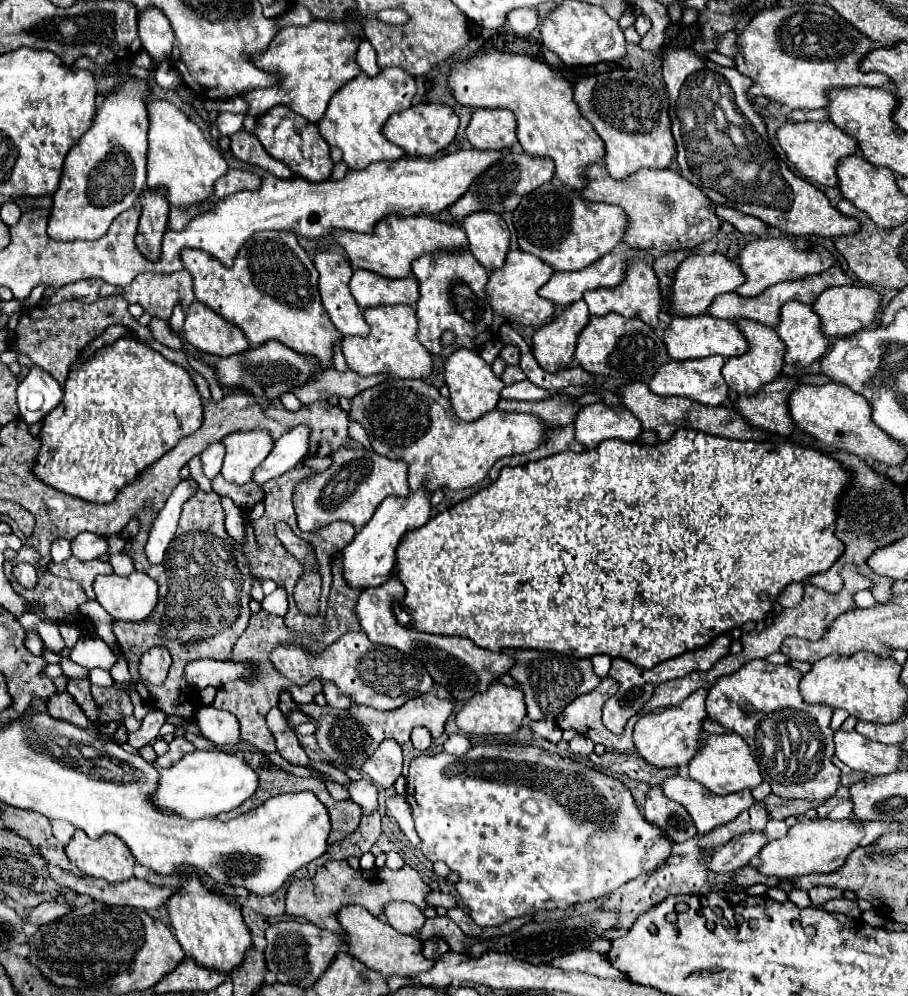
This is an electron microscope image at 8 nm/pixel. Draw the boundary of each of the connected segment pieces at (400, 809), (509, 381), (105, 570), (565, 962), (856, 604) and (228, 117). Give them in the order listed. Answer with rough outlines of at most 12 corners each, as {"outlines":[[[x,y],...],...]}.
{"outlines":[[[405,795],[387,799],[387,811],[395,817],[413,847],[421,845],[413,827],[411,807]],[[507,365],[501,379],[505,385],[513,385],[525,379],[519,365]],[[69,557],[51,563],[57,577],[77,581],[89,599],[97,575],[111,575],[107,561]],[[581,949],[551,965],[603,979],[627,979],[605,953]],[[871,591],[853,595],[853,609],[865,609],[875,605]],[[221,113],[215,123],[221,135],[231,137],[243,127],[245,115]]]}

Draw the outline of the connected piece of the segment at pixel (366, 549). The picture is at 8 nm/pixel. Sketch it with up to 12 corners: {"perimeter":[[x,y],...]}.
{"perimeter":[[431,493],[387,497],[343,549],[351,587],[395,573],[407,531],[431,519]]}

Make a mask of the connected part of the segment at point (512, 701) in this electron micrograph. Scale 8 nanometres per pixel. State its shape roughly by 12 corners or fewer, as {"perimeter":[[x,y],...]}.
{"perimeter":[[503,683],[457,713],[471,735],[509,735],[525,719],[523,693]]}

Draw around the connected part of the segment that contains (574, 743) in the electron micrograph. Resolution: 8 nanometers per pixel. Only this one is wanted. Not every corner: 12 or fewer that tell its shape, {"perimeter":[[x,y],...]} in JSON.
{"perimeter":[[583,735],[569,741],[569,751],[587,757],[591,751],[601,755],[605,749],[595,747]]}

